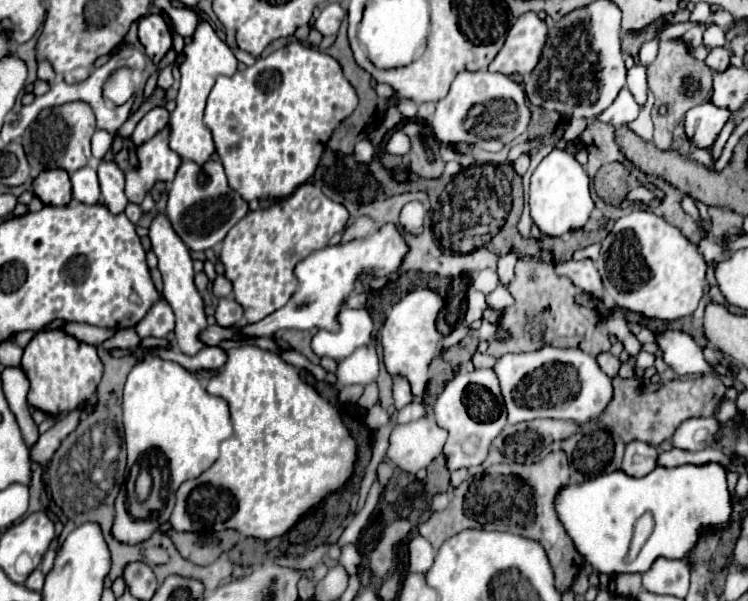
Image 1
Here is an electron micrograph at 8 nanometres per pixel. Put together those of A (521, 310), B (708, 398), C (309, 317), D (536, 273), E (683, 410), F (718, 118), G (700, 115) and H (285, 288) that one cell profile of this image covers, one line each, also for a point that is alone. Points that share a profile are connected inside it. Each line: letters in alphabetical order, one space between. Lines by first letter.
A D
B E
C
F G
H

